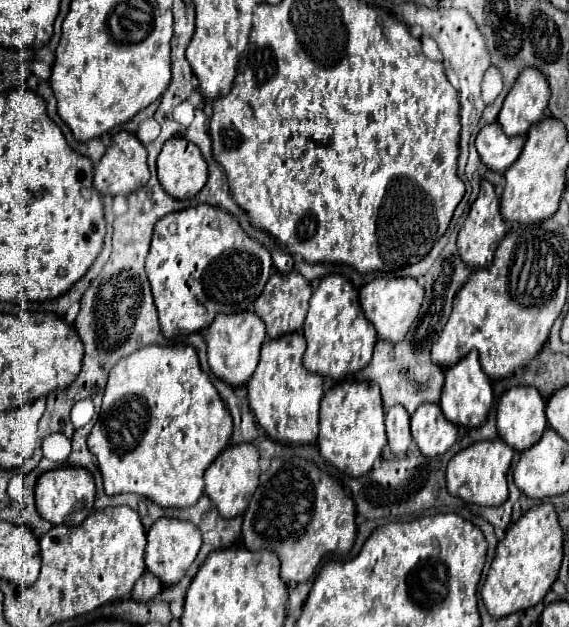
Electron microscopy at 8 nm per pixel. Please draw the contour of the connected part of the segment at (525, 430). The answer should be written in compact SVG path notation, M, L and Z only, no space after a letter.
M511 387L497 403L499 437L523 453L535 445L547 429L545 401L535 387Z

